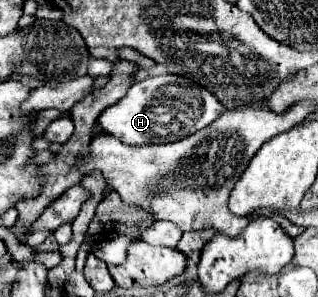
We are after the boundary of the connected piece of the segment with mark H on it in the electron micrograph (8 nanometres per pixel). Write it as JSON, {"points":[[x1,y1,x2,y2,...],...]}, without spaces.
{"points":[[169,73,135,83,129,89,127,97,107,107,99,115,97,123,105,133,117,137,125,145,145,145,145,143,159,145,159,143,173,143,193,135,195,131,215,121,215,117,219,117,219,113,223,111,225,107,219,105,213,93,195,85,193,81,187,81,185,77]]}

